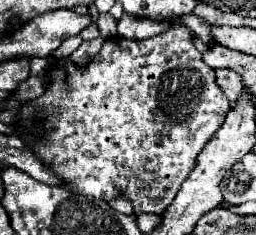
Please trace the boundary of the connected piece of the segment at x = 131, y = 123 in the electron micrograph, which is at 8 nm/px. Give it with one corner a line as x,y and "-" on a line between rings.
173,17
171,27
151,39
107,39
103,43
103,47
99,51
99,55
95,55
93,61
87,67
77,67
71,61
63,61
67,65
57,65
51,69
51,85
47,87
45,95
41,95
39,99
35,99
31,105
25,105
21,111
21,127
33,127
35,119
37,123
45,129
41,139
29,139
23,137
33,151
37,151
37,155
41,155
41,159
45,159
45,163
49,163
49,167
53,167
57,171
57,175
61,175
65,179
65,187
73,193
83,193
95,199
103,199
103,201
111,201
115,197
127,197
133,203
133,209
137,211
137,215
141,213
155,213
161,215
161,211
165,211
165,207
169,207
169,203
175,199
181,183
189,177
189,173
193,171
193,167
197,165
197,155
203,151
205,143
215,135
215,131
225,123
225,117
229,113
229,101
225,99
225,93
221,91
221,87
215,81
215,69
209,67
201,57
201,53
197,51
197,47
191,43
195,39
195,33
185,27
177,17

